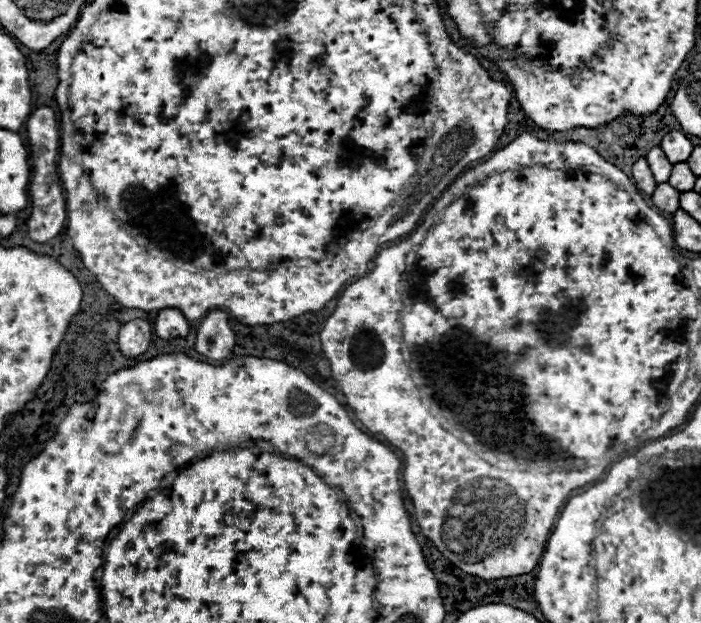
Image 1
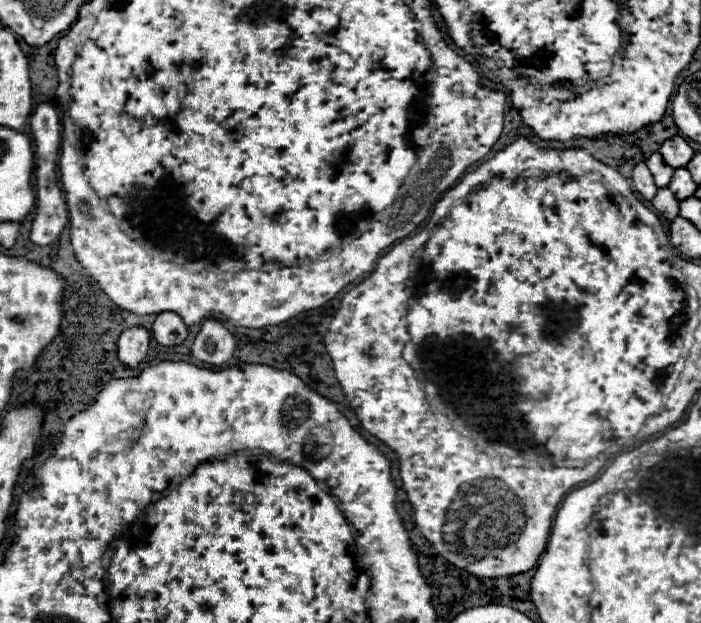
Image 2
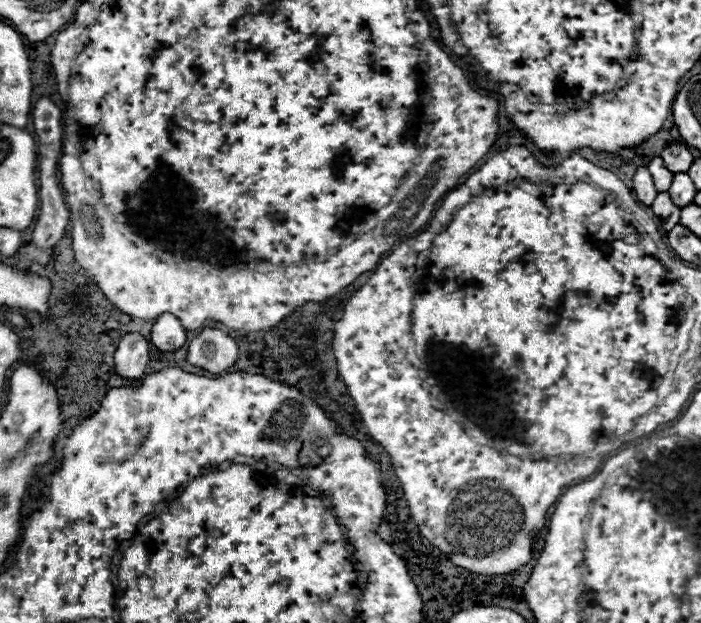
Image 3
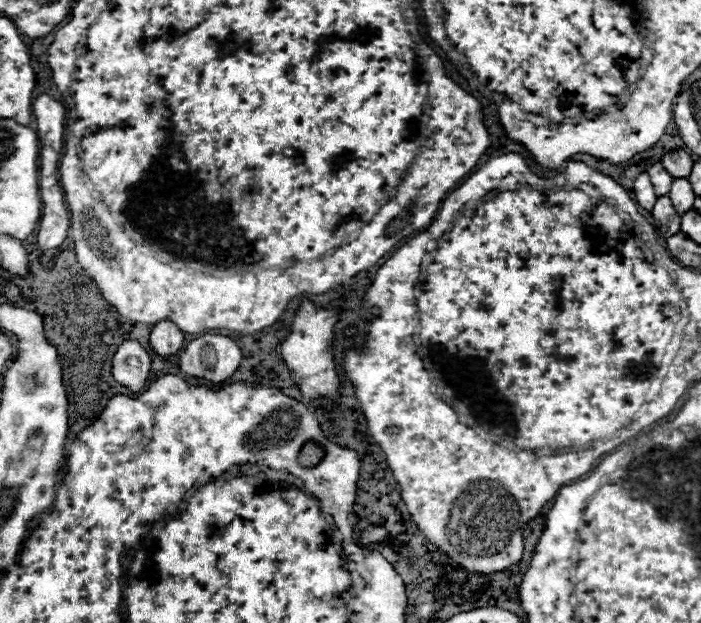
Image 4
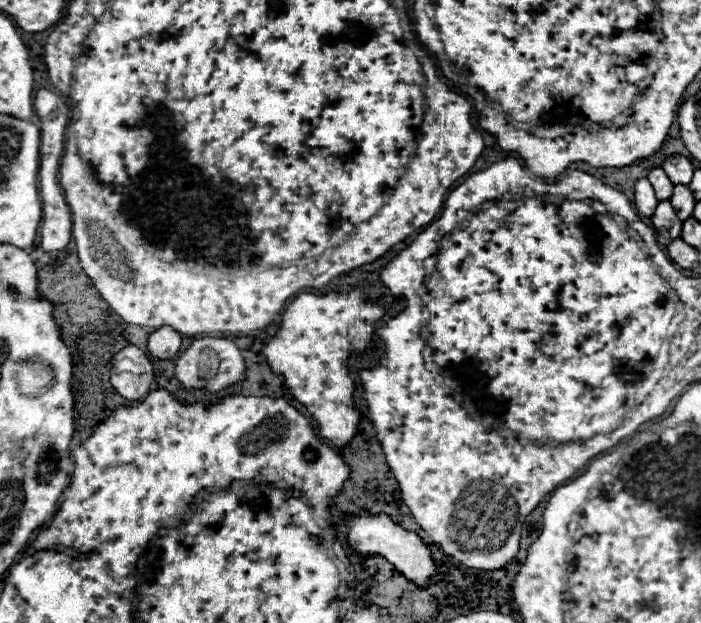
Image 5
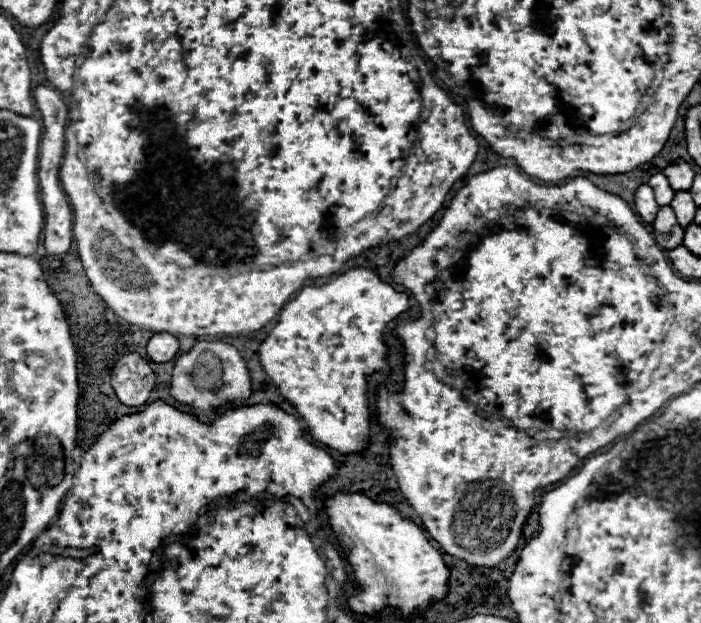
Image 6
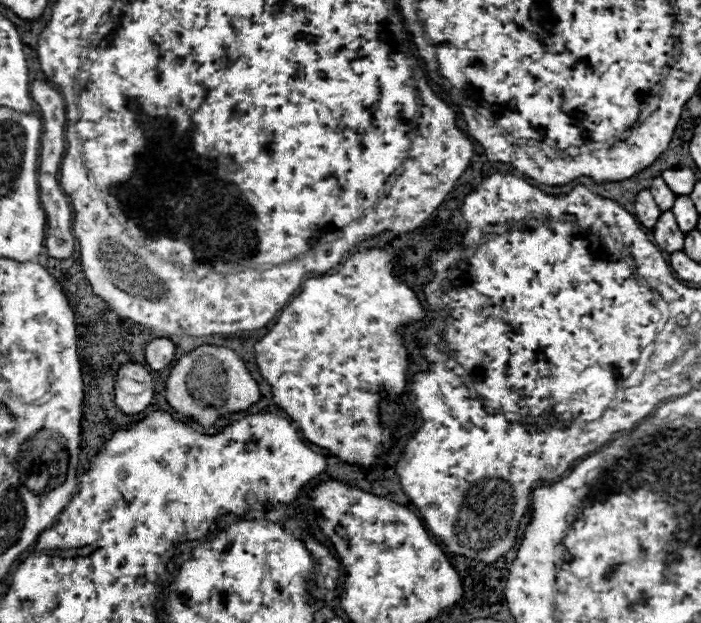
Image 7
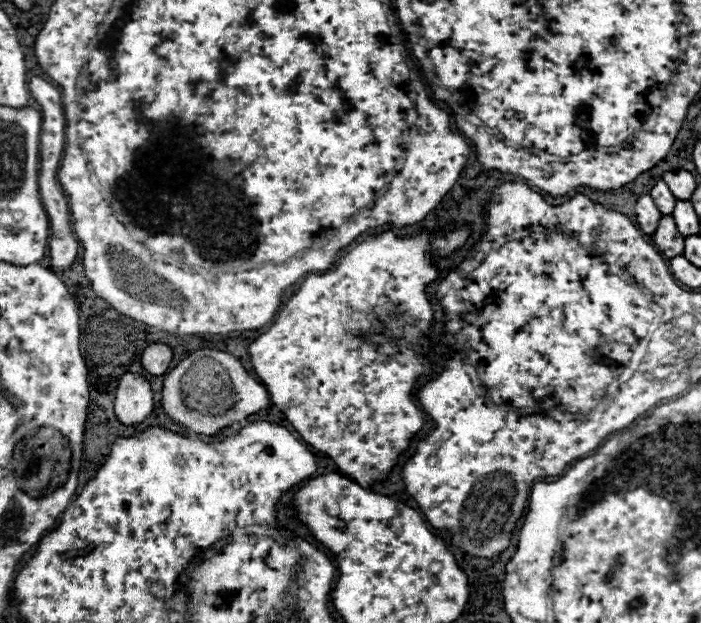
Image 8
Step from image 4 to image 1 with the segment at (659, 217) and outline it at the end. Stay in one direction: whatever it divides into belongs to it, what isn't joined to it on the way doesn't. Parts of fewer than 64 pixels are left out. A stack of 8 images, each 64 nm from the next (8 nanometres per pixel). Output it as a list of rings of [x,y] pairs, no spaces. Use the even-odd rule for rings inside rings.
[[[662,182],[662,184],[656,186],[656,190],[652,194],[652,202],[660,210],[666,210],[666,212],[674,214],[678,210],[678,196],[680,196],[678,190],[674,190],[668,182]]]

